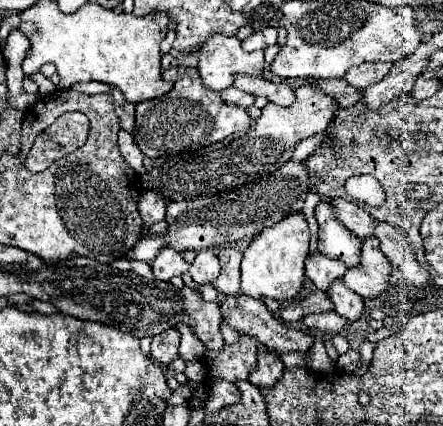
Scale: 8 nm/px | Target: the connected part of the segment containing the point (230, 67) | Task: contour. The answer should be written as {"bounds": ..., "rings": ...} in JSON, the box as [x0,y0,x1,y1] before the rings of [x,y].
{"bounds":[196,34,264,92],"rings":[[[212,34],[196,54],[202,84],[216,92],[232,86],[236,72],[258,76],[264,68],[264,52],[242,50],[240,40],[234,36]]]}

